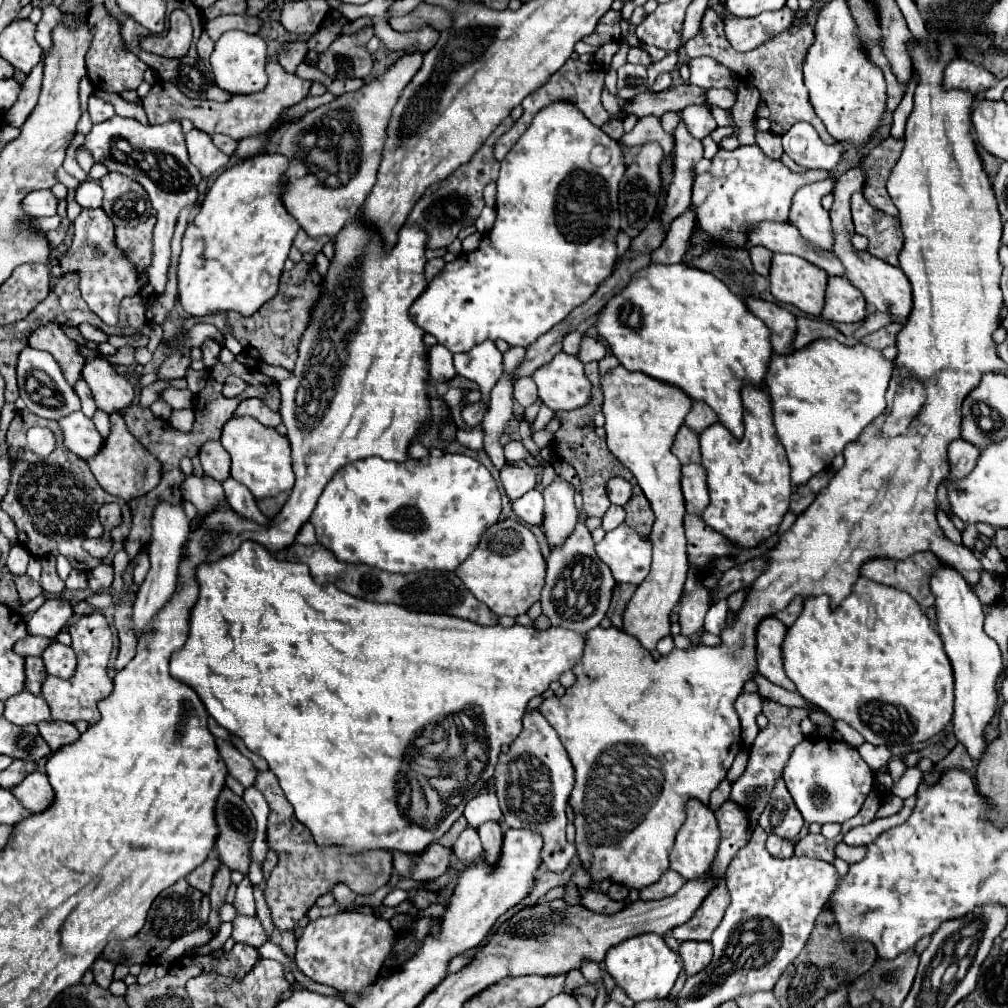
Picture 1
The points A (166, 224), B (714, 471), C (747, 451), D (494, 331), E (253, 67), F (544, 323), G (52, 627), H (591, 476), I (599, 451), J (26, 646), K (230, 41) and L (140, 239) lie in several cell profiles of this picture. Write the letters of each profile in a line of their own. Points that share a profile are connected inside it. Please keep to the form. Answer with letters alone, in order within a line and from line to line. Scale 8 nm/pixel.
A
B C
D F
E K
G
H I
J
L

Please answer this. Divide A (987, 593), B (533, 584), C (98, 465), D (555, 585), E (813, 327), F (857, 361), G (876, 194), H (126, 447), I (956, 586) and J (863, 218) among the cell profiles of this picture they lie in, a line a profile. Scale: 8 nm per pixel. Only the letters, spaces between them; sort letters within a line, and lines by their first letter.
A
B
C H
D
E
F
G
I
J

